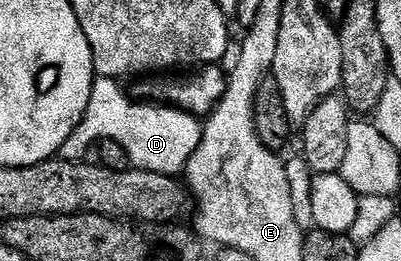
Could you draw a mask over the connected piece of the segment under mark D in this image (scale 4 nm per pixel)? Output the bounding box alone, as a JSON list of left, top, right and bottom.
[60,77,202,175]

